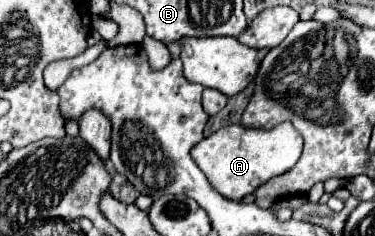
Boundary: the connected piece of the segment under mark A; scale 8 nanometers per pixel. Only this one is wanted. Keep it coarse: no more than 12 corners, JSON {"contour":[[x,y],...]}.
{"contour":[[231,124],[191,156],[221,196],[241,200],[293,168],[303,138]]}

